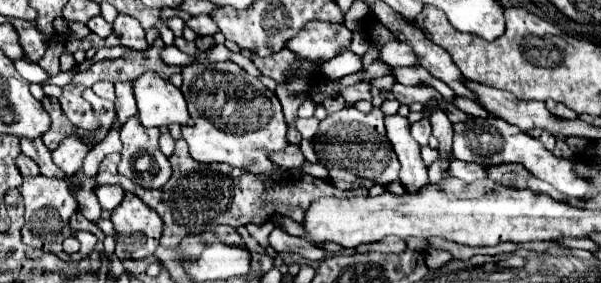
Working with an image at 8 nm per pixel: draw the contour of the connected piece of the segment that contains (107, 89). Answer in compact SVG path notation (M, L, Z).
M99 81L93 85L93 91L101 97L101 99L109 99L115 101L115 87L111 81Z

